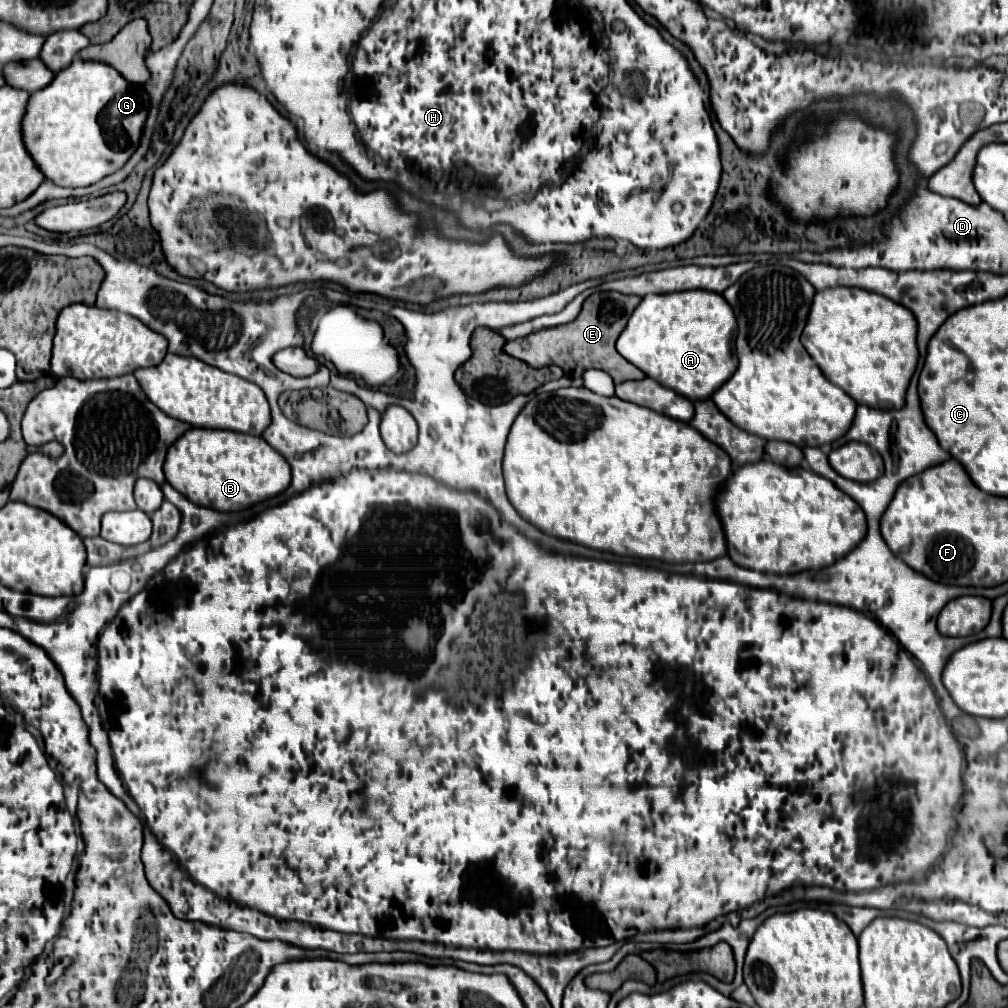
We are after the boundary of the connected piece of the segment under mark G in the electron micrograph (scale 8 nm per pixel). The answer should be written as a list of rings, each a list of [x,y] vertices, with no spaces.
[[[75,58],[55,80],[35,92],[23,118],[23,140],[41,172],[59,186],[81,188],[121,170],[137,150],[151,96],[143,84],[127,84],[103,62]]]

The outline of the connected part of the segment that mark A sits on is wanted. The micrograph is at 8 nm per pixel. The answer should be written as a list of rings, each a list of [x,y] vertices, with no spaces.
[[[683,290],[651,294],[631,314],[617,340],[617,350],[659,384],[673,388],[689,400],[707,400],[737,368],[733,352],[735,328],[735,314],[717,292]]]

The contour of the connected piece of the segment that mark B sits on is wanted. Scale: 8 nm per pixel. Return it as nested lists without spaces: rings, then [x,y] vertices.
[[[191,428],[171,444],[165,460],[167,482],[195,504],[219,512],[233,512],[283,492],[291,482],[287,460],[261,436],[233,430]]]

